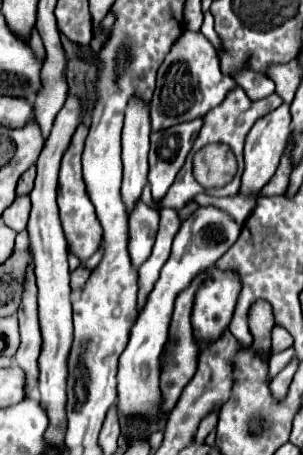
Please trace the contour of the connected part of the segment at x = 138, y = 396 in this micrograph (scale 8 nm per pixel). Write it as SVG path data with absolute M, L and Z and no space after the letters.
M200 206L190 218L186 218L174 236L172 252L168 262L160 270L160 278L148 294L148 302L140 310L140 316L132 328L130 342L120 356L118 364L118 408L124 414L146 414L156 416L156 404L160 400L158 380L160 380L160 364L158 356L168 342L168 324L172 320L172 306L176 302L176 294L186 290L196 276L216 264L216 260L236 242L240 236L240 224L236 224L224 210L216 206Z

